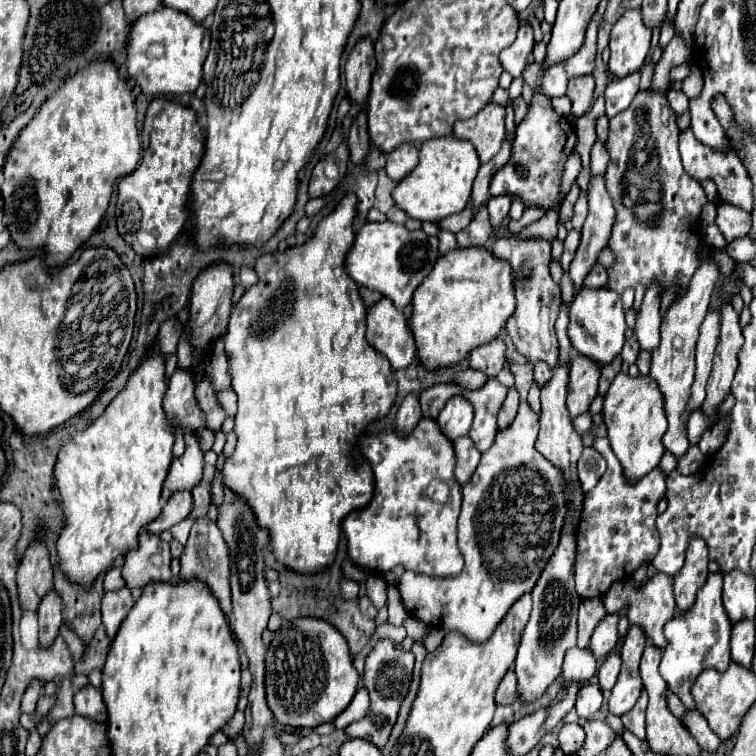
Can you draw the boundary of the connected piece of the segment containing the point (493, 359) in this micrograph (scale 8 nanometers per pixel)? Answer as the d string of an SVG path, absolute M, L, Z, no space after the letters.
M495 338L489 344L477 346L469 354L469 366L473 370L485 372L487 376L495 376L505 368L505 364L507 364L507 346L501 338Z

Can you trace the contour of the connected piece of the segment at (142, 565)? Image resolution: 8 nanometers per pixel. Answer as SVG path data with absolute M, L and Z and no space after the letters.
M147 530L139 532L139 546L123 556L123 578L127 588L143 588L151 580L171 580L169 544Z

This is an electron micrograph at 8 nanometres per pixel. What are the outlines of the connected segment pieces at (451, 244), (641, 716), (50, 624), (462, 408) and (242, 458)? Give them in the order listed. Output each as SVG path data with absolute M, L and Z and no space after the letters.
M441 230L441 232L439 232L439 252L445 254L445 252L453 250L455 246L457 246L457 242L455 242L455 234L453 234L453 232L445 232L445 230Z
M641 692L639 702L635 704L633 710L629 710L627 714L623 714L623 722L625 728L633 734L637 734L639 738L645 738L645 708L647 708L647 692Z
M55 588L49 590L49 596L41 600L41 608L37 610L39 614L39 646L47 648L53 644L59 626L63 622L63 610L61 610L61 598L55 592Z
M457 394L447 400L445 408L437 416L437 422L449 440L457 440L459 436L465 436L471 428L473 406L465 400L465 396Z
M349 192L343 196L343 200L337 204L337 208L317 224L313 236L305 244L287 248L281 254L283 256L281 260L257 260L255 272L257 272L259 282L255 286L247 288L245 294L241 296L241 300L233 306L229 328L225 334L225 350L233 358L231 388L239 396L239 410L235 414L237 446L235 446L235 452L225 460L223 482L225 482L225 486L233 488L233 492L241 494L253 506L257 524L263 524L265 528L271 530L271 548L273 548L275 558L281 564L285 564L297 572L317 572L317 570L329 566L335 558L335 550L337 550L337 542L339 542L339 534L341 534L341 520L349 512L363 508L365 502L371 500L373 474L371 474L369 466L357 458L353 442L357 440L357 436L365 430L365 426L371 420L381 418L389 412L389 408L397 396L397 380L395 380L393 370L389 368L389 360L385 360L385 356L381 356L381 352L371 348L371 344L365 340L365 312L367 312L367 308L365 308L365 302L359 294L357 282L351 280L351 276L347 274L347 268L345 268L345 256L351 250L353 240L355 240L355 228L353 228L355 218L357 218L357 196L353 192Z

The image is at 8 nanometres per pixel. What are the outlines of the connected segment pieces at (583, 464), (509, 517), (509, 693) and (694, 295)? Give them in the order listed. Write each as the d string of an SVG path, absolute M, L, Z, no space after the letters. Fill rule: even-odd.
M585 448L579 462L577 462L577 470L579 470L581 488L587 494L589 490L595 488L597 480L603 476L605 460L603 460L603 456L599 452L595 452L595 448Z
M521 402L517 418L505 430L499 430L495 436L493 446L481 454L479 466L471 478L463 486L463 504L457 522L459 530L459 550L465 558L465 568L459 576L441 580L431 576L421 576L415 572L405 572L397 584L401 598L411 616L423 620L429 626L443 628L443 630L457 630L471 642L485 642L495 626L503 620L507 610L519 600L525 592L529 592L535 582L539 580L549 556L557 550L561 538L561 524L567 514L565 506L565 476L557 466L545 460L535 450L535 440L539 433L539 416L529 406L529 402ZM525 524L533 524L539 530L521 530Z
M509 670L503 676L503 680L501 680L499 688L497 688L495 700L497 700L497 704L505 704L505 706L511 706L511 704L515 704L519 700L519 690L517 690L517 680L515 680L513 670Z
M705 258L701 262L701 266L697 268L697 272L693 274L689 286L679 292L673 302L669 304L669 308L663 314L661 320L661 344L659 348L653 352L653 360L651 360L651 372L649 376L653 380L657 380L659 390L665 396L665 410L667 410L667 420L669 420L669 428L663 436L663 446L665 450L673 452L677 458L683 456L689 448L687 442L687 430L685 426L681 426L679 416L687 404L689 398L689 388L693 384L693 374L695 374L695 344L697 344L697 336L699 336L699 328L709 312L709 302L711 302L711 294L713 288L719 280L719 268L715 258Z

